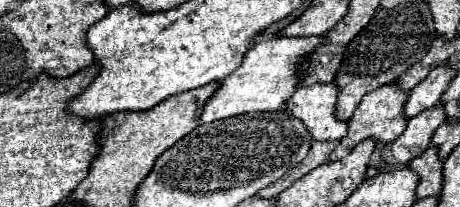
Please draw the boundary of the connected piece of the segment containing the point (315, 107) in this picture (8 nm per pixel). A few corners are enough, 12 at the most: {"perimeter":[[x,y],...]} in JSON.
{"perimeter":[[334,84],[298,88],[282,110],[312,140],[340,140],[348,124],[334,118]]}

